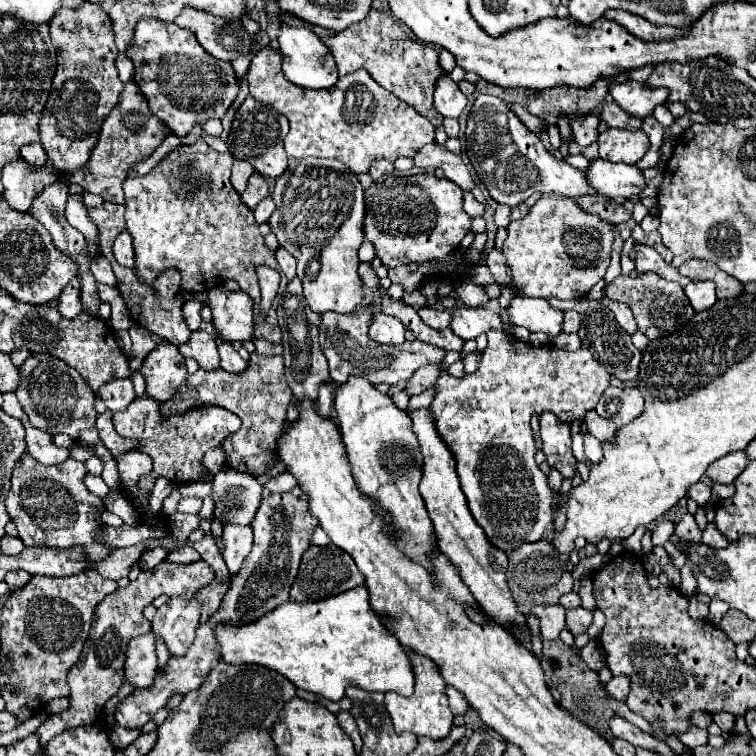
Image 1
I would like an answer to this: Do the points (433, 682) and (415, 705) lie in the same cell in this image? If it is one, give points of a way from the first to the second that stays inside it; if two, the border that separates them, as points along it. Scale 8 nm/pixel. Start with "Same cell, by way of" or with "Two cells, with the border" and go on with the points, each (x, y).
Same cell, by way of (415, 704)

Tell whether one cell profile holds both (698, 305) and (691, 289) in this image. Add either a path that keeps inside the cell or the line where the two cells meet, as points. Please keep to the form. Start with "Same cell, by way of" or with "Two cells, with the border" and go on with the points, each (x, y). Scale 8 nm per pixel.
Same cell, by way of (696, 297)

